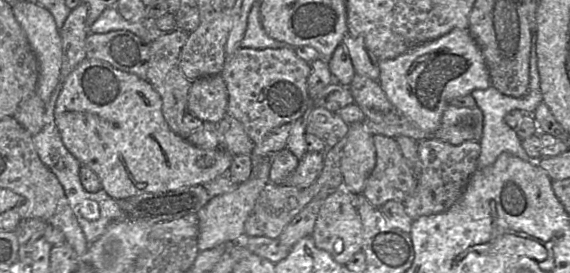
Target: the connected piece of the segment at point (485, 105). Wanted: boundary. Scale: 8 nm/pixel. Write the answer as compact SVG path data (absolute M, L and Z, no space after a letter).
M534 31L531 40L531 50L529 58L529 86L528 92L525 96L520 98L507 96L500 93L491 85L487 89L474 90L470 94L475 99L476 106L483 113L483 130L481 139L479 140L480 155L477 159L478 169L492 165L496 161L496 159L504 152L510 153L524 161L537 163L538 160L540 160L532 159L526 154L526 152L522 148L520 137L504 121L505 115L514 109L524 110L530 114L533 114L542 101L540 77L537 68L536 31Z

